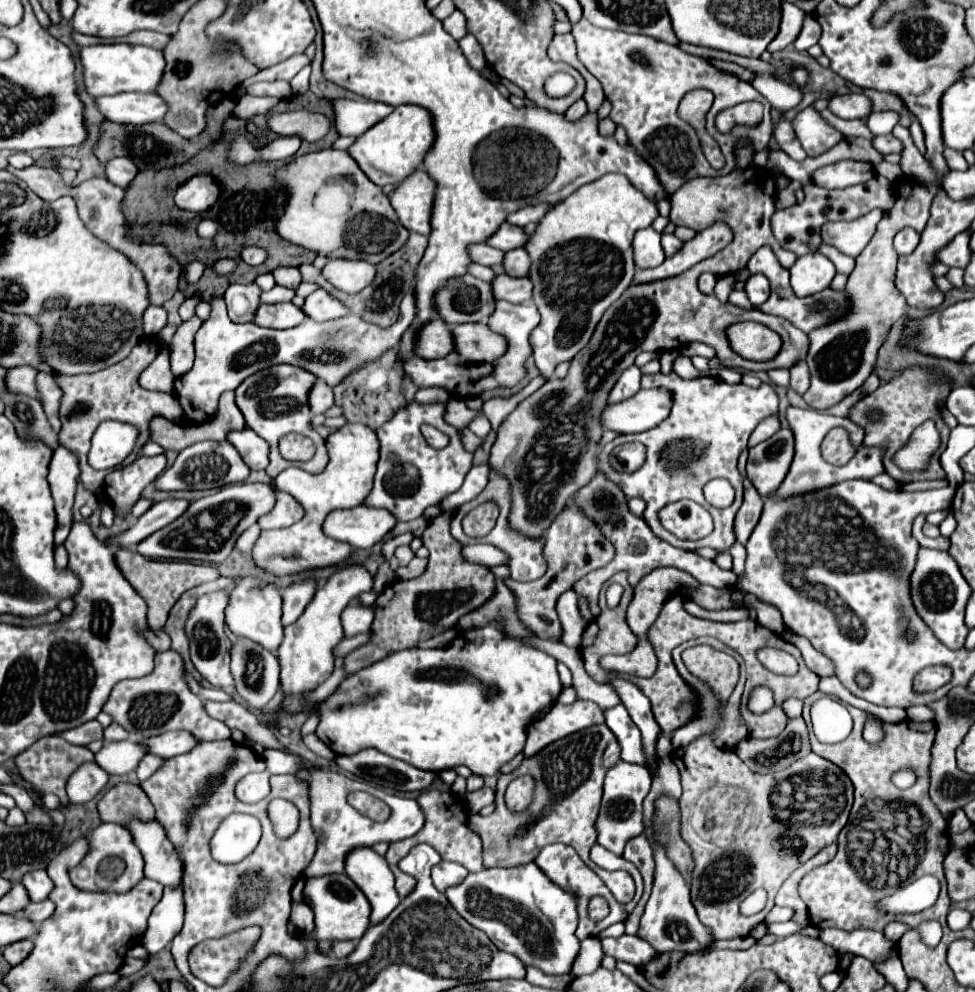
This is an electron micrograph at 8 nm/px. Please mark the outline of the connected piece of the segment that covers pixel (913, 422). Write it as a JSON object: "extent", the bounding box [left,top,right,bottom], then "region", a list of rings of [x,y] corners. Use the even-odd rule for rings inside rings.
{"extent":[847,369,951,485],"region":[[[909,369],[905,371],[903,375],[891,379],[889,383],[881,385],[877,391],[865,395],[863,399],[859,399],[851,409],[849,409],[849,415],[847,419],[851,419],[855,425],[863,427],[865,429],[865,439],[862,443],[865,443],[867,447],[879,447],[883,451],[883,467],[887,471],[889,477],[893,477],[899,485],[905,485],[905,483],[913,483],[913,481],[921,481],[921,479],[945,479],[945,471],[941,469],[941,463],[939,463],[939,455],[941,451],[944,451],[950,428],[943,423],[941,415],[939,415],[939,405],[946,405],[946,400],[951,391],[949,387],[949,381],[937,373],[929,373],[925,369]],[[869,409],[877,409],[881,413],[881,423],[867,423],[865,419],[865,413]],[[925,416],[934,416],[936,420],[936,428],[940,432],[940,447],[937,449],[937,453],[931,457],[931,463],[929,467],[923,471],[923,473],[903,473],[899,471],[893,463],[891,463],[891,457],[893,453],[909,439],[909,433],[923,423]]]}

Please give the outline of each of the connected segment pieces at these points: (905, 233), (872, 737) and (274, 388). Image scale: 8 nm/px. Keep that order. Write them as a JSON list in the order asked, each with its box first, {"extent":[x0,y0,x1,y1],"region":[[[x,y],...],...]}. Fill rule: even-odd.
[{"extent":[895,227,919,255],"region":[[[909,227],[895,235],[895,251],[897,251],[897,255],[909,255],[911,251],[915,251],[917,243],[919,243],[919,233],[909,229]]]},{"extent":[863,715,883,743],"region":[[[871,715],[871,717],[869,717],[867,727],[865,727],[865,731],[863,731],[865,741],[869,741],[869,743],[877,743],[877,741],[883,737],[883,731],[881,731],[879,723],[881,723],[881,719],[879,719],[879,717],[875,717],[875,715]]]},{"extent":[235,365,327,479],"region":[[[279,365],[279,367],[271,367],[267,371],[259,371],[251,377],[247,377],[243,381],[243,385],[239,385],[235,389],[235,403],[241,409],[247,427],[251,427],[257,435],[261,435],[263,439],[267,439],[267,443],[271,445],[271,463],[267,467],[267,473],[275,479],[275,475],[279,475],[283,469],[297,465],[309,473],[319,473],[323,471],[323,467],[327,465],[327,451],[325,451],[325,441],[311,429],[309,421],[311,421],[311,411],[307,407],[307,391],[311,389],[311,383],[315,383],[315,377],[307,371],[303,371],[301,367],[289,367],[289,365]],[[287,433],[299,433],[305,437],[311,437],[315,443],[315,455],[309,461],[303,463],[295,463],[295,461],[287,461],[281,457],[279,453],[279,439],[285,437]]]}]

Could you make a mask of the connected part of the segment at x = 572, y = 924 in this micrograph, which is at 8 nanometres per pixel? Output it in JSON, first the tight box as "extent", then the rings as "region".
{"extent":[447,863,579,975],"region":[[[535,863],[511,867],[511,869],[483,869],[467,879],[459,887],[447,889],[447,899],[455,911],[473,927],[487,933],[487,937],[507,953],[517,955],[525,965],[539,967],[547,975],[565,975],[571,971],[571,965],[579,953],[579,939],[575,937],[577,929],[577,897],[559,885],[555,885]]]}

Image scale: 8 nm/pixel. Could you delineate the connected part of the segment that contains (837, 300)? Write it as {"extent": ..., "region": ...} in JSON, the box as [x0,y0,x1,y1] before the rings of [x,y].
{"extent":[747,247,851,333],"region":[[[761,247],[751,257],[747,269],[751,269],[751,273],[765,275],[769,279],[769,283],[771,283],[771,295],[769,295],[769,299],[763,305],[759,305],[757,309],[761,309],[763,313],[771,313],[771,315],[777,315],[777,317],[783,317],[783,319],[791,321],[803,333],[809,333],[809,331],[813,331],[817,327],[823,327],[823,325],[829,325],[829,323],[841,319],[843,315],[847,315],[847,311],[851,311],[851,299],[849,299],[849,295],[845,291],[835,291],[831,287],[823,289],[817,295],[805,297],[805,299],[797,297],[791,291],[791,285],[789,285],[789,271],[779,265],[779,261],[775,259],[775,255],[773,255],[773,251],[769,247]]]}

